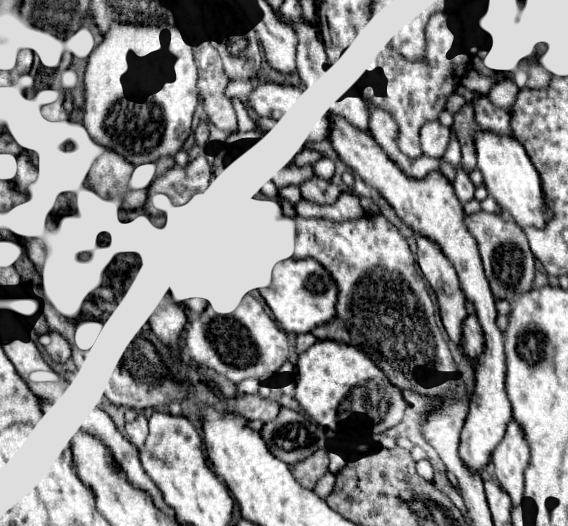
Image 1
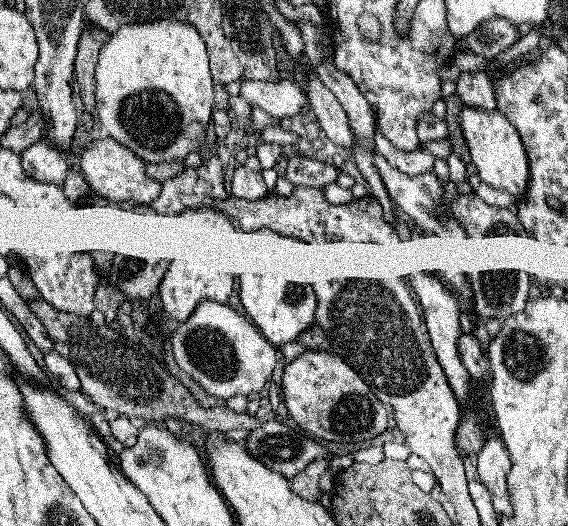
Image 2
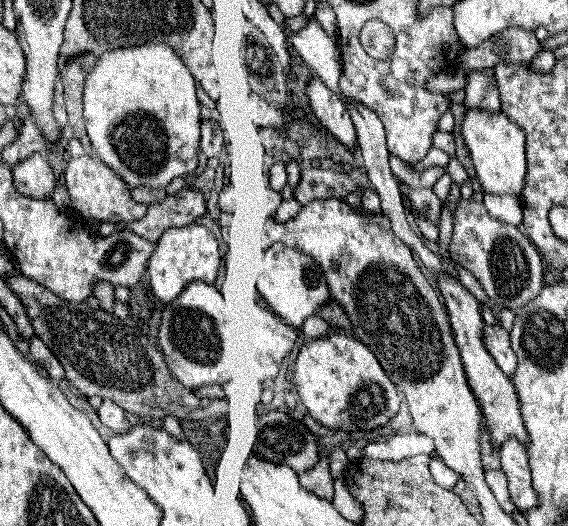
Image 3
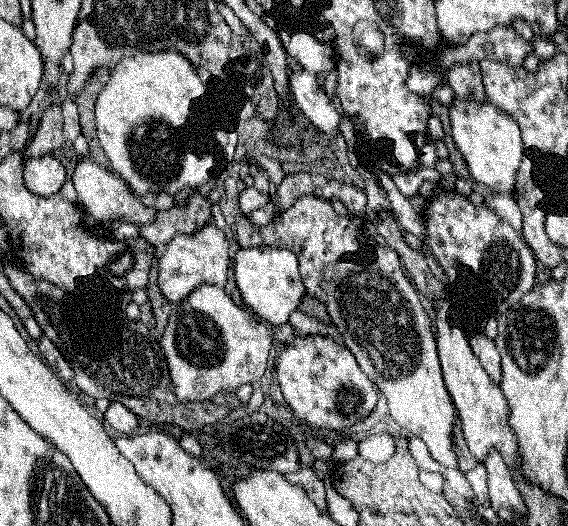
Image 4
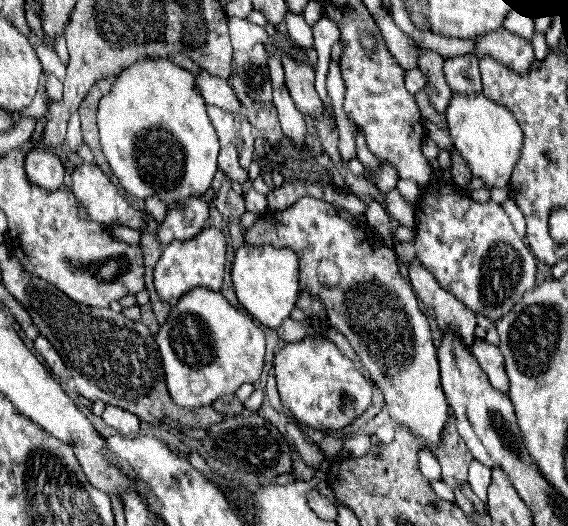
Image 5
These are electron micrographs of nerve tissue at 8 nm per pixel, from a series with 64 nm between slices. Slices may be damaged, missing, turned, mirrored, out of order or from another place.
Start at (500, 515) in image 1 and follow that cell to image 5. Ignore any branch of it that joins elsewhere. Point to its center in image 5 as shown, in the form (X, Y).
(479, 478)

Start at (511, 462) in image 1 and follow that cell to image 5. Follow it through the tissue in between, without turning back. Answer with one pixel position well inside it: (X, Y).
(512, 520)

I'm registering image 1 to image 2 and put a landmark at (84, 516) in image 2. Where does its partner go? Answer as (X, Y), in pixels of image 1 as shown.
(97, 516)

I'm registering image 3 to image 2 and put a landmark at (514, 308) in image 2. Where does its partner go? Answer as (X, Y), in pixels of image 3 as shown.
(528, 292)

